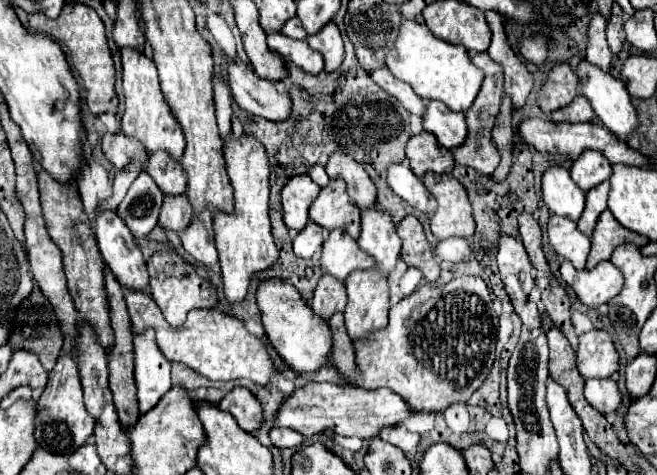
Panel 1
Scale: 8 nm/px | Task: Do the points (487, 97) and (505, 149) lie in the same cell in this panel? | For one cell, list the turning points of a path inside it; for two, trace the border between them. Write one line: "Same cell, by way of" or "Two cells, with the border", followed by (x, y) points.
Two cells, with the border (492, 175), (498, 167), (500, 155), (494, 141), (491, 139), (491, 131), (494, 127), (503, 95), (505, 95)

